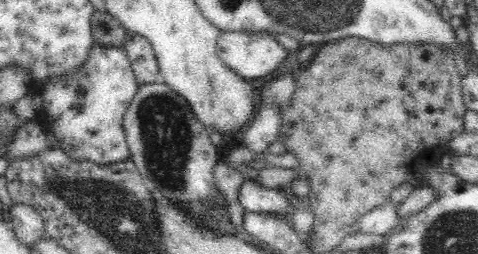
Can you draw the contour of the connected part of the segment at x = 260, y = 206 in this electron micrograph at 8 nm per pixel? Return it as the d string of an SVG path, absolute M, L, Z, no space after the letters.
M245 179L240 189L240 201L244 211L266 213L278 218L291 215L291 206L282 192L264 187L251 179Z

